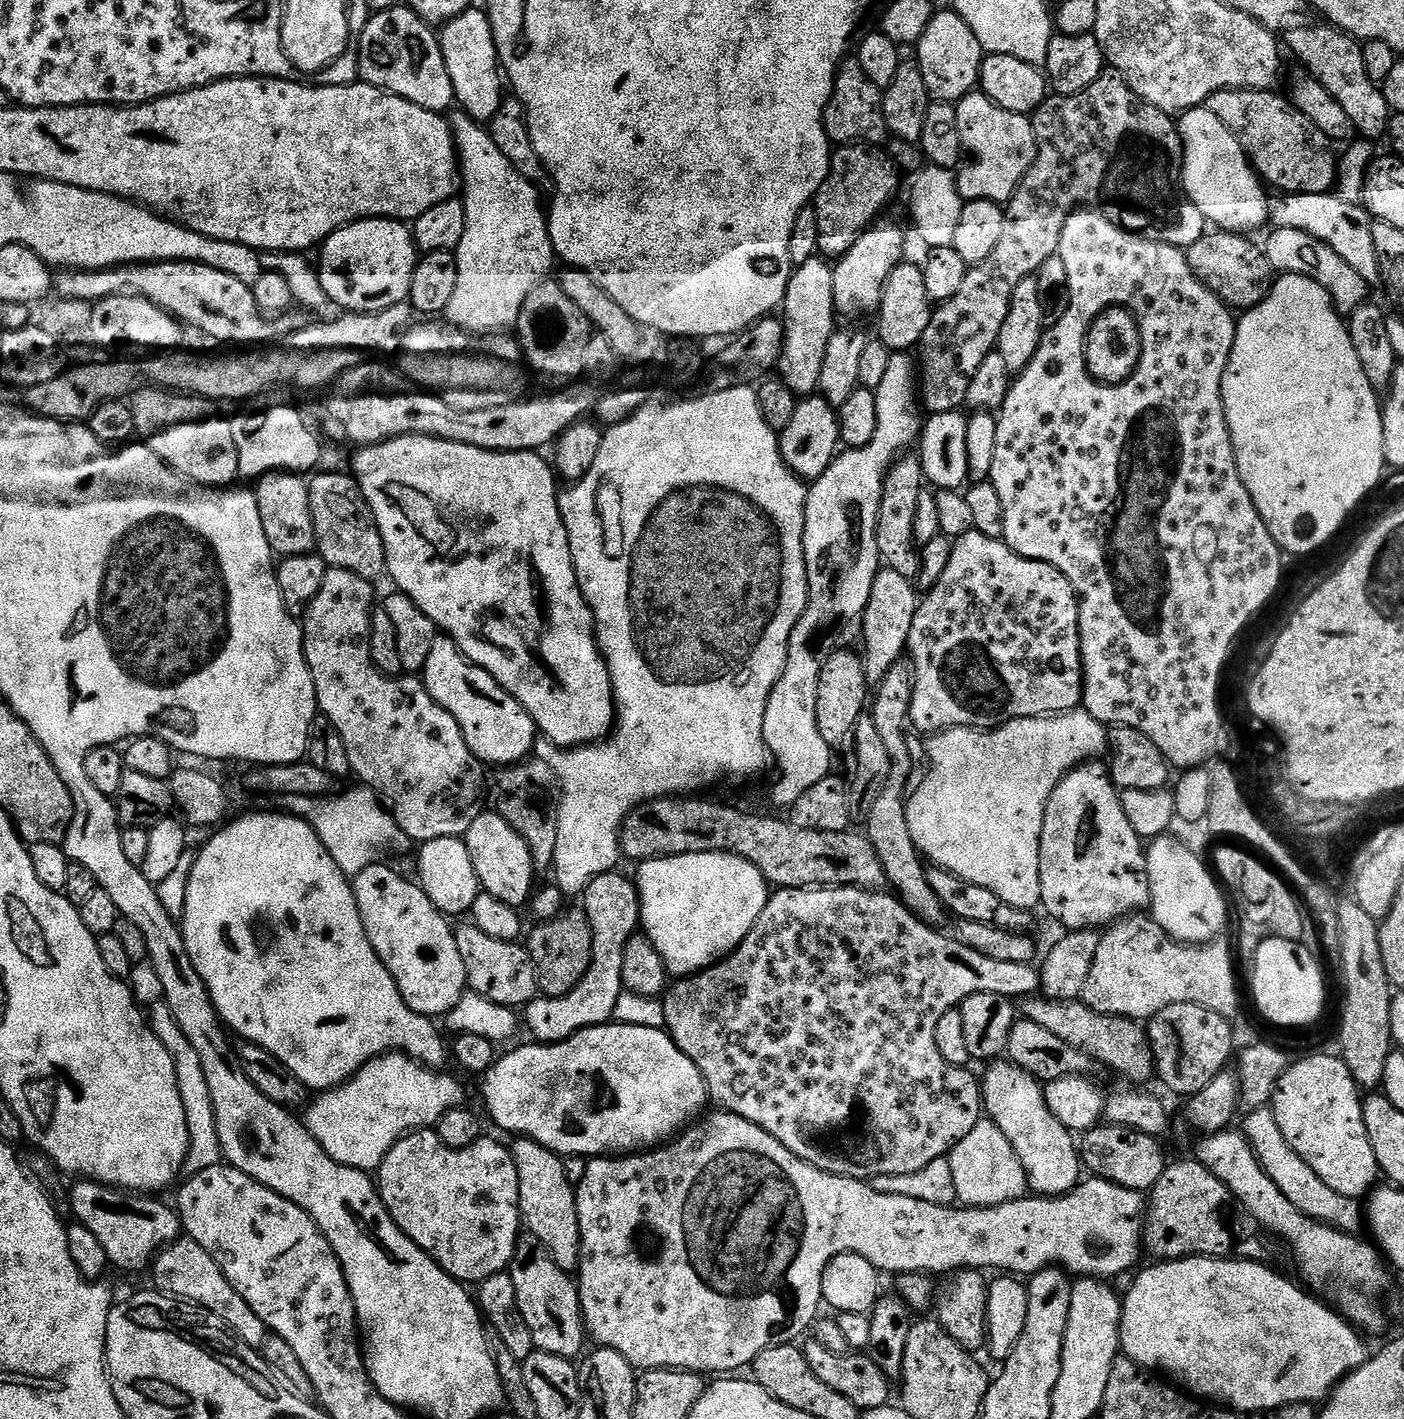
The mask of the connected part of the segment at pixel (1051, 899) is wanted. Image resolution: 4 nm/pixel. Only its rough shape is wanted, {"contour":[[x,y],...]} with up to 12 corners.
{"contour":[[1107,767],[1050,794],[1040,904],[1103,929],[1146,900]]}

